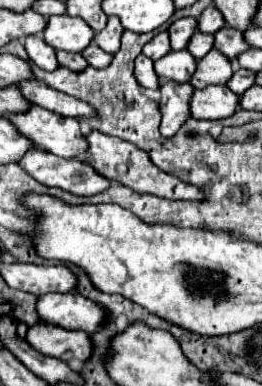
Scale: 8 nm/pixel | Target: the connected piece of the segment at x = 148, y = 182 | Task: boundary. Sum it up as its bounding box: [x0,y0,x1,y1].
[85,130,205,202]

